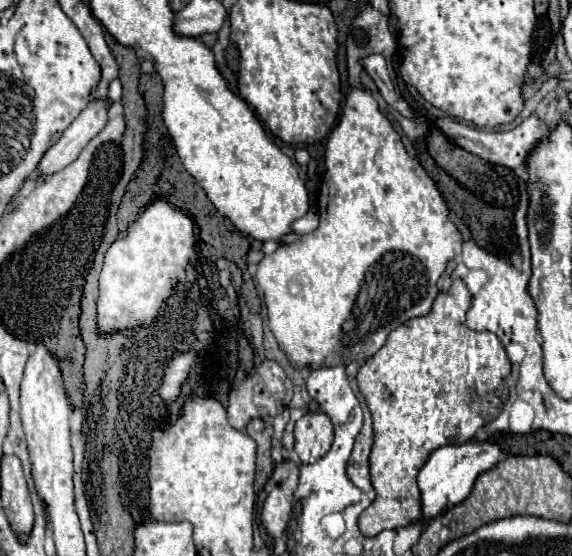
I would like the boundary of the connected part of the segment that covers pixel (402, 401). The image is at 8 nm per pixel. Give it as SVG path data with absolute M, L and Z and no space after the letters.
M454 280L448 292L440 292L432 312L420 318L412 318L388 334L386 344L358 370L358 388L364 394L374 422L374 444L370 452L370 474L376 490L376 500L366 508L358 526L368 538L384 532L398 530L416 522L422 522L422 500L416 484L420 468L428 456L446 444L462 444L492 418L496 418L508 400L506 376L512 372L512 364L504 352L504 346L492 332L474 332L464 320L472 304L472 294L462 280Z

